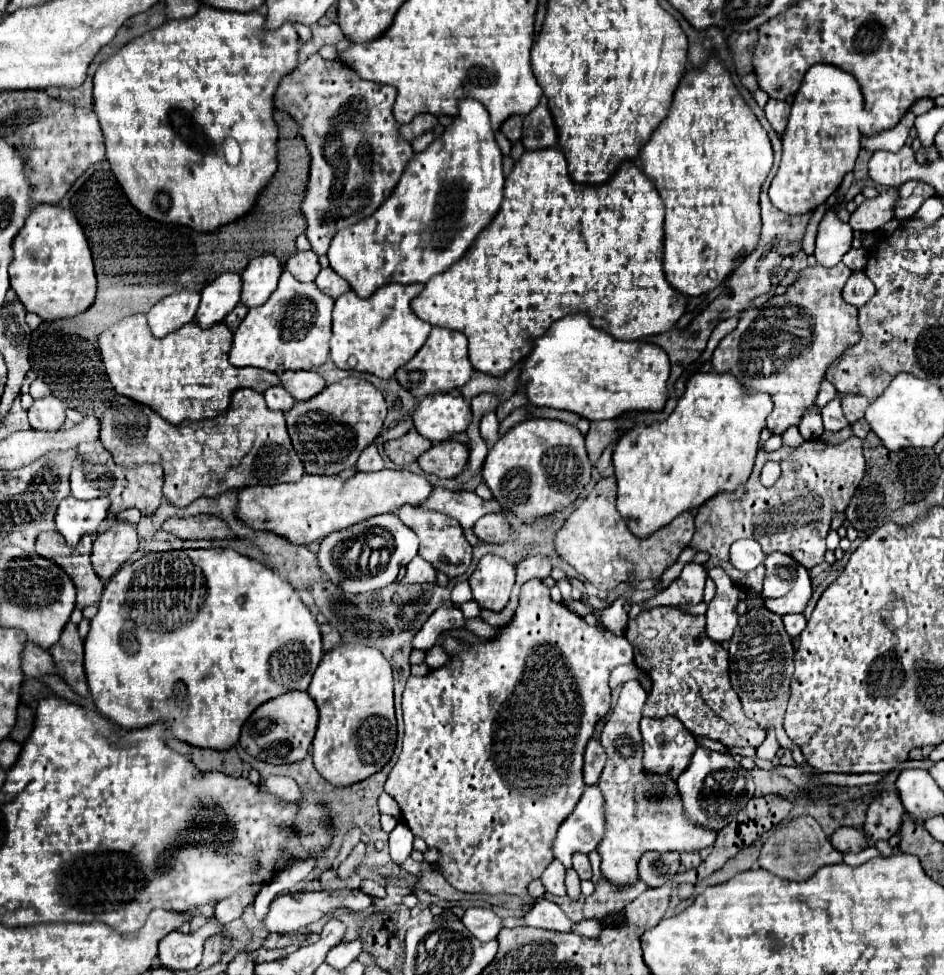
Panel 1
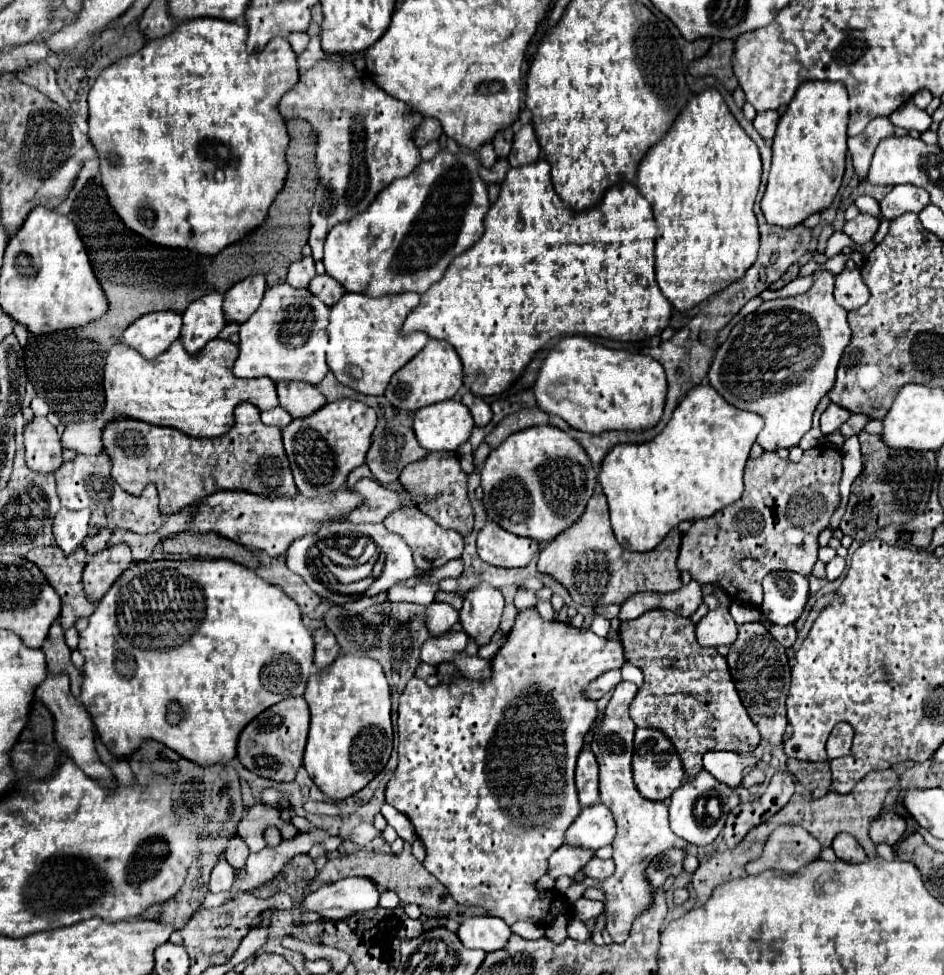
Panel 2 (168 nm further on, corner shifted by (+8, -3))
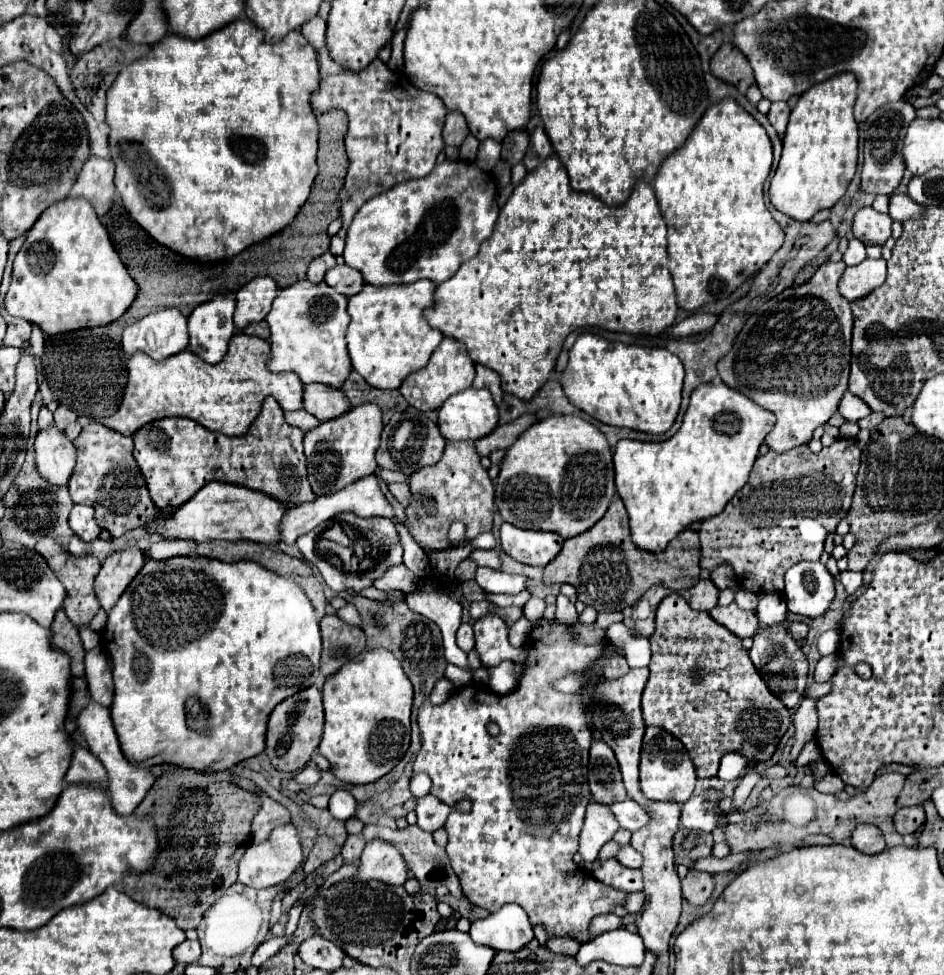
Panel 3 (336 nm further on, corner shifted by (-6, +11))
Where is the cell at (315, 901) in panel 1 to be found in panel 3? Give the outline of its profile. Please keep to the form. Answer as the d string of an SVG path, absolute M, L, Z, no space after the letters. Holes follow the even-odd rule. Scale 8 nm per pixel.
M370 841L364 847L362 861L352 881L384 881L386 885L404 885L406 863L402 855L386 841Z

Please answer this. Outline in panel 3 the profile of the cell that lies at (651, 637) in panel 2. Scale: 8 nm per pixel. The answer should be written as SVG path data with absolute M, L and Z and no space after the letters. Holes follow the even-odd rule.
M678 593L662 599L656 611L656 631L650 637L652 661L650 679L642 693L642 713L646 725L660 725L678 737L688 749L698 777L714 777L720 757L726 751L748 751L754 747L754 761L768 761L790 725L790 711L768 691L760 673L752 665L740 637L718 625L708 611L694 611Z

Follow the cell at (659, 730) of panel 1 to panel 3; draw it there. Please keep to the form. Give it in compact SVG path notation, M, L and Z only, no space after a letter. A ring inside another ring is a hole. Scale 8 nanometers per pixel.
M648 727L644 735L642 759L640 759L642 793L648 799L656 799L656 801L684 803L692 795L694 783L696 783L696 771L682 741L678 741L678 737L672 737L672 733L662 731L660 727Z

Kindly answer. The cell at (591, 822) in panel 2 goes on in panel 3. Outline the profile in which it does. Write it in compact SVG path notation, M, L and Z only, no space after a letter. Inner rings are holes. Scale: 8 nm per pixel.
M632 799L612 803L610 809L612 809L612 815L616 817L616 821L622 829L638 831L640 827L644 827L648 823L648 813Z

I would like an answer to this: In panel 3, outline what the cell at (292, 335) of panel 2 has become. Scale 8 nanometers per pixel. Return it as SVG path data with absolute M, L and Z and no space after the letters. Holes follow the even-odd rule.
M306 279L280 289L266 323L270 327L270 371L294 371L302 383L324 383L340 387L348 373L352 371L348 349L346 349L346 329L350 315L346 311L346 297L336 293L330 285L308 283Z

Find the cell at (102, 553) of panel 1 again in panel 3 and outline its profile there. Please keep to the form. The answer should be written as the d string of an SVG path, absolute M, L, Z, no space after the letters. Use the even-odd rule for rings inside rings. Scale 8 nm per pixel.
M136 547L116 551L104 559L102 569L94 579L94 591L96 591L96 597L100 599L100 605L106 611L112 609L112 605L124 593L128 583L142 569L144 559L146 555Z

